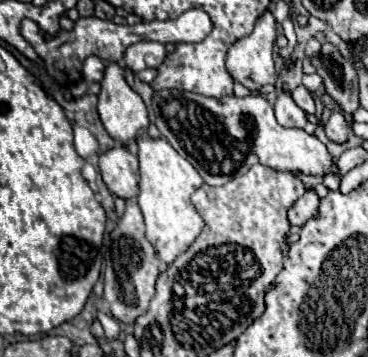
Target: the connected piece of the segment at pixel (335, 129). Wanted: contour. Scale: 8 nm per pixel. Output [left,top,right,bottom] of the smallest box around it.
[325,112,349,144]

